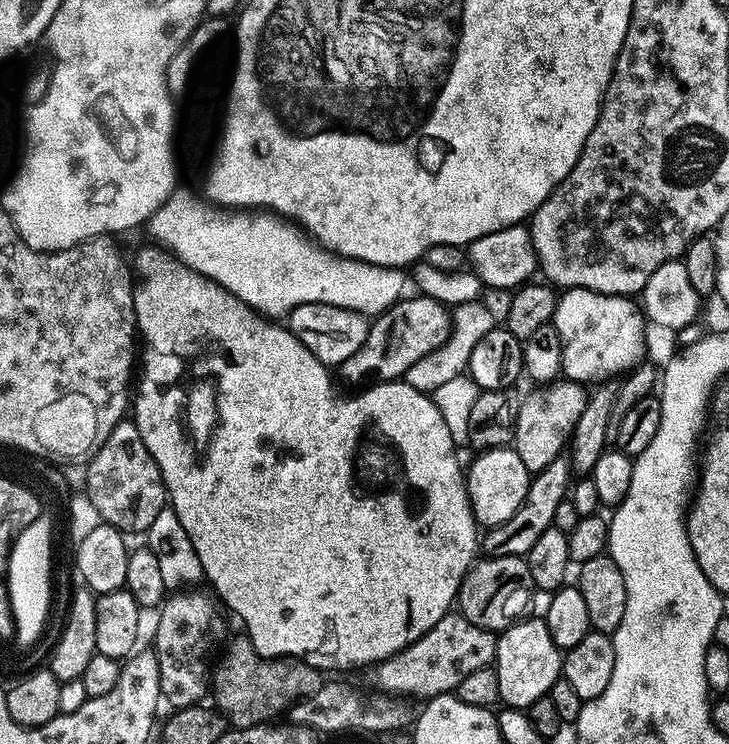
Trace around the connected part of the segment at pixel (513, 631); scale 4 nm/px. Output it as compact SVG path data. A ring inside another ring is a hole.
M521 618L499 633L494 661L494 667L498 674L498 690L500 691L501 701L507 707L521 710L528 709L538 698L549 695L554 682L561 679L562 676L562 650L554 642L554 638L550 638L550 630L546 626L546 622L542 618L528 619Z

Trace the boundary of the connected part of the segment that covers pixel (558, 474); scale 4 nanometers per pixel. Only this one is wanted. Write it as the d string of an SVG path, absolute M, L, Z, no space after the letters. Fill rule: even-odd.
M561 458L550 462L542 471L531 477L528 493L522 506L506 522L496 528L487 529L482 536L482 552L489 556L522 556L527 557L530 546L548 528L553 527L554 512L560 503L566 500L570 492L570 465L567 459Z

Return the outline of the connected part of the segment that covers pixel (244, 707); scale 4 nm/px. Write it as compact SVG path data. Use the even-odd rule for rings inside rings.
M240 634L237 640L230 641L228 649L226 648L227 644L215 661L214 671L210 677L210 696L211 699L216 699L215 707L224 713L224 719L232 728L255 728L257 724L275 721L279 717L276 716L279 712L287 713L293 704L306 696L313 696L320 689L321 669L310 666L305 660L286 656L260 656L244 634Z

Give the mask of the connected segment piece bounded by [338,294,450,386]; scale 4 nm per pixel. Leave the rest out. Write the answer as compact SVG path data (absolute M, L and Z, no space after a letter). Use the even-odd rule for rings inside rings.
M414 296L413 300L397 300L387 312L381 312L371 321L368 344L372 347L376 344L376 348L355 352L349 360L339 364L338 372L342 379L360 384L356 386L371 386L391 381L393 377L403 378L414 362L443 346L449 333L449 309L428 296ZM392 372L396 376L392 376Z

